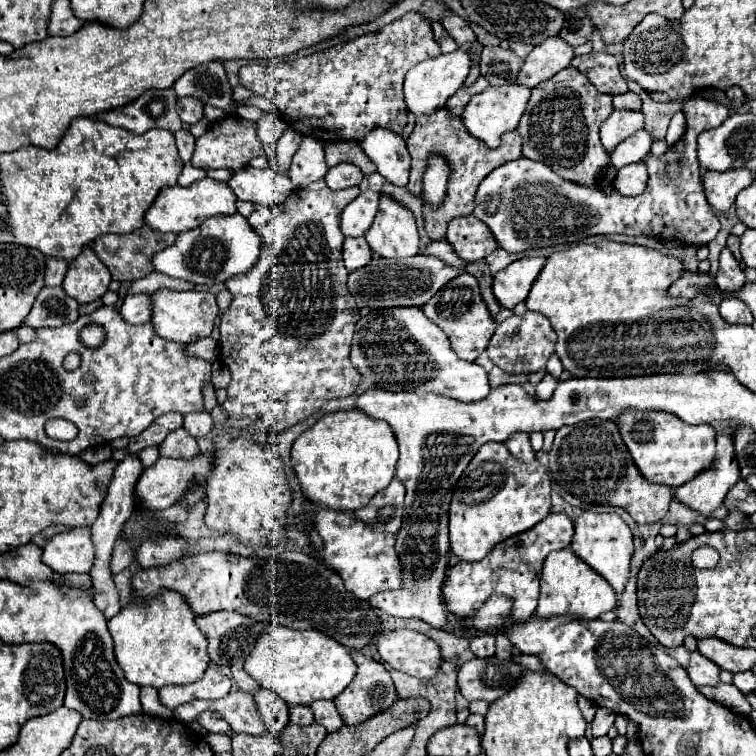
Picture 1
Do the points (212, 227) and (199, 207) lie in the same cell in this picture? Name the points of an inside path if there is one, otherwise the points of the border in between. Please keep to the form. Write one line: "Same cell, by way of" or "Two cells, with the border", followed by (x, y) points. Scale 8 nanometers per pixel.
Two cells, with the border (178, 234), (196, 229), (196, 227), (202, 224), (204, 219), (209, 217), (228, 216), (237, 213)

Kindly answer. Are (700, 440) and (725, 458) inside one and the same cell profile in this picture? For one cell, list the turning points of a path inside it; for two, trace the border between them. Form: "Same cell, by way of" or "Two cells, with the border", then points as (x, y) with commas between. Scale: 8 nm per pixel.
Two cells, with the border (675, 490), (700, 475), (712, 463), (716, 450), (715, 436), (717, 432)

